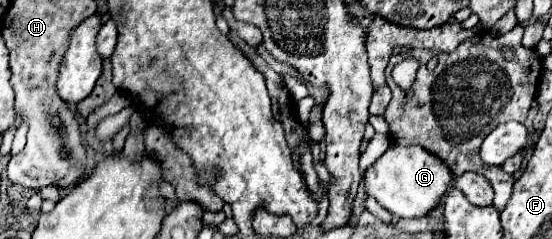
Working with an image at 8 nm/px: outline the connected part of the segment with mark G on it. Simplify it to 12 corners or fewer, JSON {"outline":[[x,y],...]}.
{"outline":[[418,145],[388,149],[366,193],[400,219],[442,203],[454,175]]}

